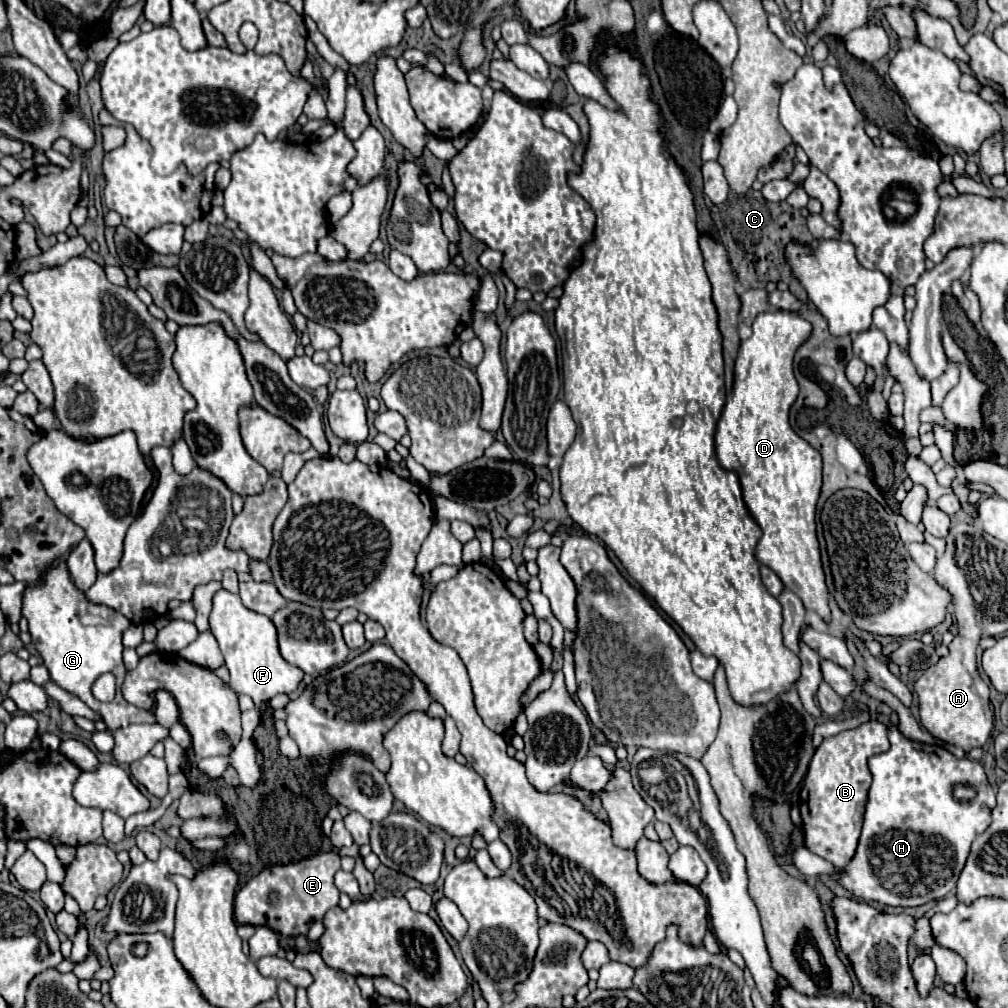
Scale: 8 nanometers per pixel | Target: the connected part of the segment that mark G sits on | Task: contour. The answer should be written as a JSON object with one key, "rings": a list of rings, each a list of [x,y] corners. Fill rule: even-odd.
{"rings":[[[56,558],[44,570],[40,582],[26,586],[22,596],[22,616],[28,620],[32,642],[42,656],[50,678],[60,688],[76,694],[90,710],[100,714],[108,730],[118,730],[130,722],[156,722],[156,716],[150,710],[126,704],[120,694],[120,684],[126,674],[122,664],[122,632],[130,626],[130,620],[114,608],[92,604],[86,594],[74,586],[66,560]],[[104,672],[112,672],[116,676],[116,698],[112,702],[100,702],[90,692],[92,682]]]}

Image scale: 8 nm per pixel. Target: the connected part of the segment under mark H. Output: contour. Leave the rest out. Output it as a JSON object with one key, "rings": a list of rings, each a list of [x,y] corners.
{"rings":[[[896,728],[888,732],[888,738],[892,744],[890,750],[868,760],[874,782],[868,792],[862,836],[856,856],[846,866],[846,876],[838,882],[862,900],[874,900],[884,906],[922,906],[930,900],[944,898],[956,888],[972,842],[990,826],[996,792],[988,784],[980,762],[970,758],[958,760],[942,746],[908,740]]]}

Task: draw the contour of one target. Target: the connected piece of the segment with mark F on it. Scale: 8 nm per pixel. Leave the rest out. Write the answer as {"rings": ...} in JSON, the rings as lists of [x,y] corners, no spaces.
{"rings":[[[218,590],[212,598],[214,608],[210,614],[210,632],[220,644],[220,650],[226,660],[226,668],[230,670],[230,686],[234,692],[248,694],[256,708],[260,708],[262,702],[276,694],[290,694],[298,688],[304,672],[292,664],[288,664],[280,652],[276,642],[274,624],[268,616],[262,616],[254,610],[248,610],[238,594],[232,594],[228,590]]]}

